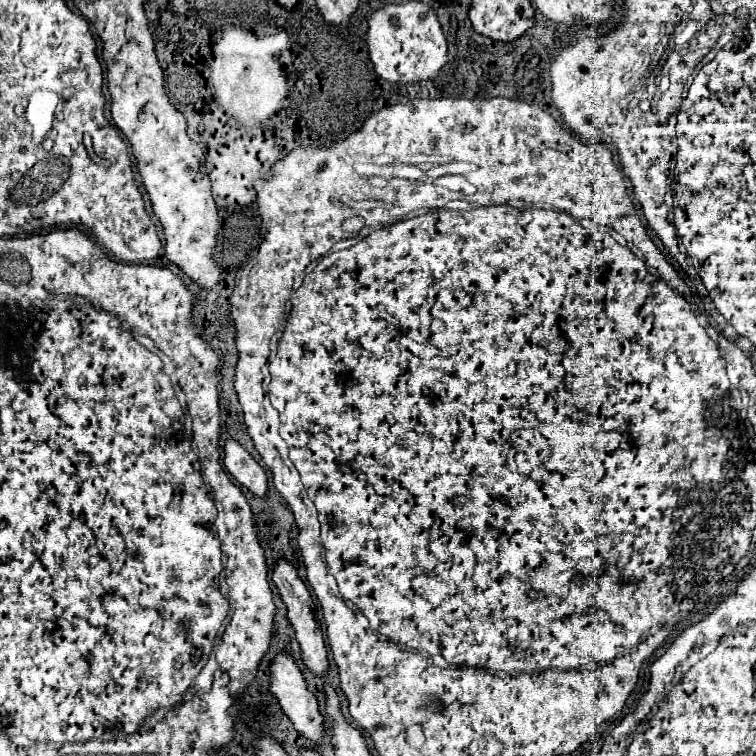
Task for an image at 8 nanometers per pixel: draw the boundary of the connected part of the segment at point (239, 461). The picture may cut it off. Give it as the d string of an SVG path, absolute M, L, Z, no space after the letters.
M232 439L226 441L224 453L226 453L224 465L226 465L228 473L256 497L266 497L268 477L266 477L264 469L254 461L254 457L240 443L236 443Z

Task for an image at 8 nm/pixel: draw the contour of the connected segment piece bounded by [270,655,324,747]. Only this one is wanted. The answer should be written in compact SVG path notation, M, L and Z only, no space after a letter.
M276 655L274 663L270 665L270 673L272 673L272 679L270 679L270 691L272 695L280 701L282 705L282 711L290 717L294 729L306 737L308 741L312 741L316 747L322 745L322 739L324 739L324 717L320 715L318 711L318 701L314 697L314 693L310 693L306 689L306 681L300 673L300 669L296 667L294 659L290 655Z

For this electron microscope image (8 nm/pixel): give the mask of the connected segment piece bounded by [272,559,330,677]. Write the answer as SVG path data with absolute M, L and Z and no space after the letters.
M282 559L276 563L276 569L272 573L272 581L278 587L278 593L280 593L282 601L284 601L284 605L288 607L288 621L290 621L290 625L296 631L296 639L300 643L302 661L304 661L306 669L312 671L314 675L324 677L328 673L330 661L328 661L328 653L326 653L326 647L324 647L324 639L322 639L320 625L316 623L316 617L314 617L314 603L312 603L312 597L310 597L306 585L304 585L304 581L298 577L296 569L288 561L282 561Z

